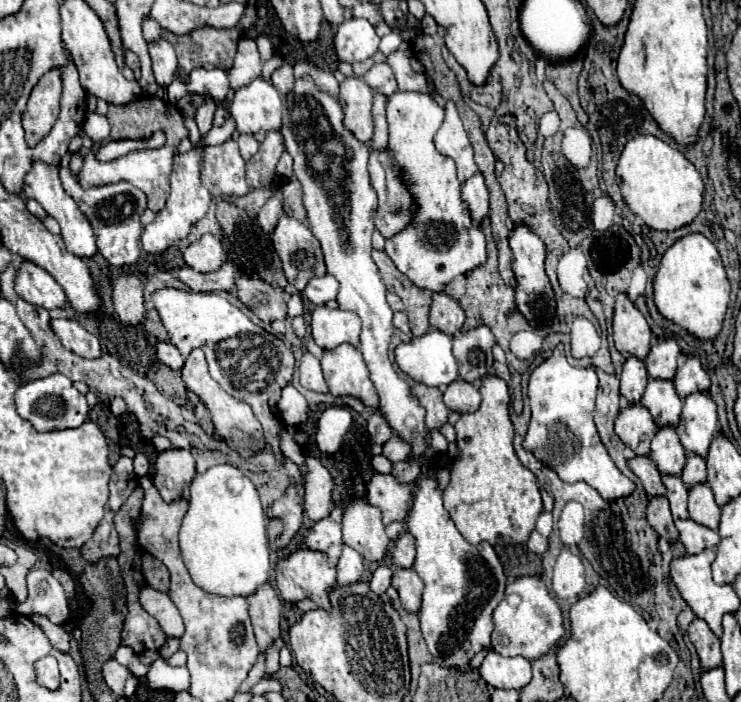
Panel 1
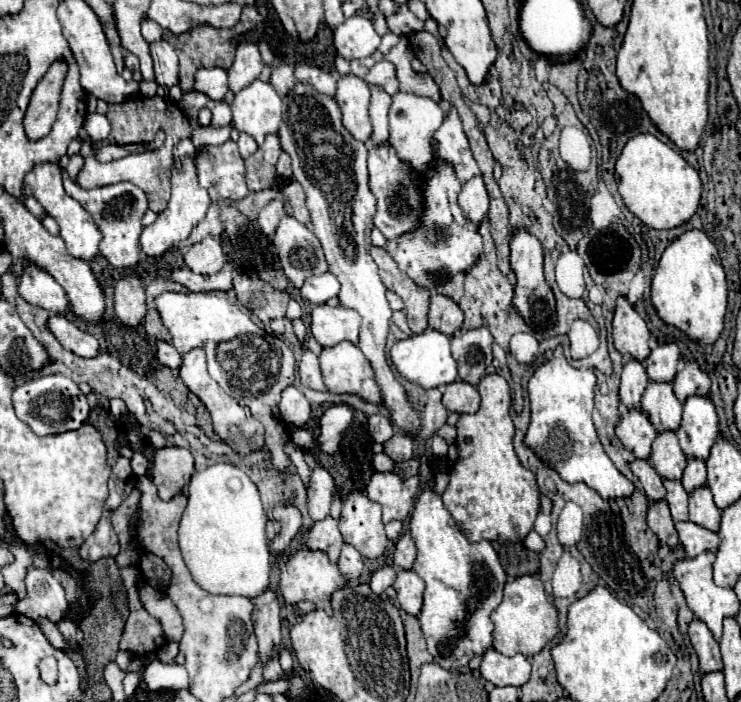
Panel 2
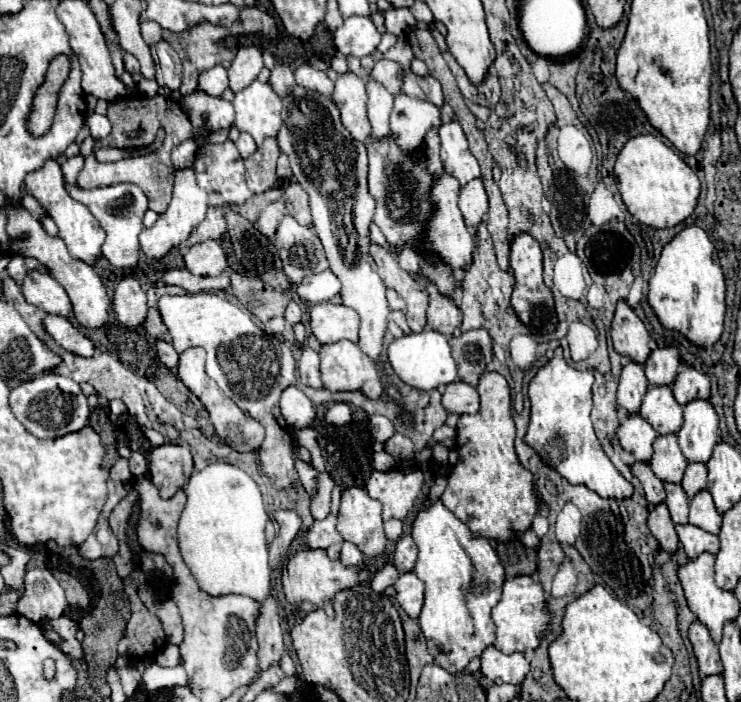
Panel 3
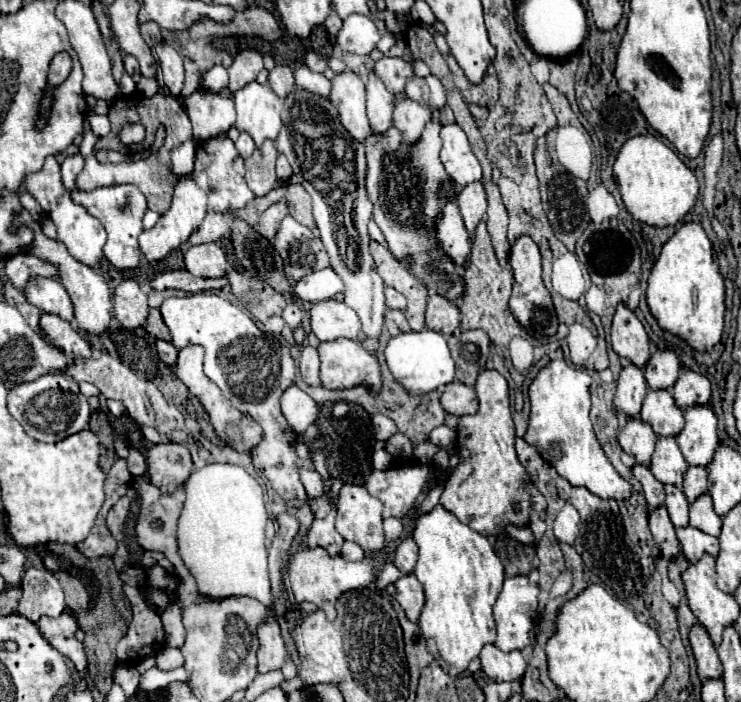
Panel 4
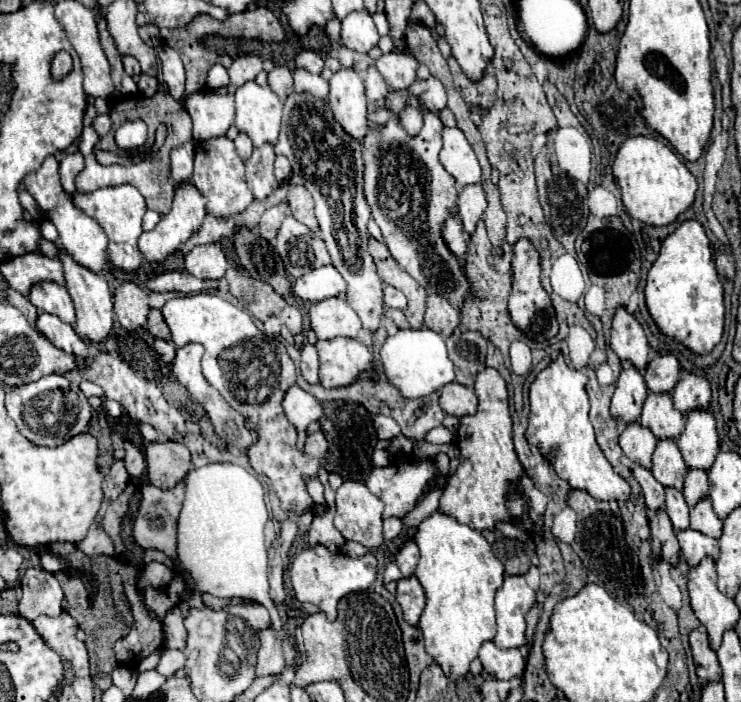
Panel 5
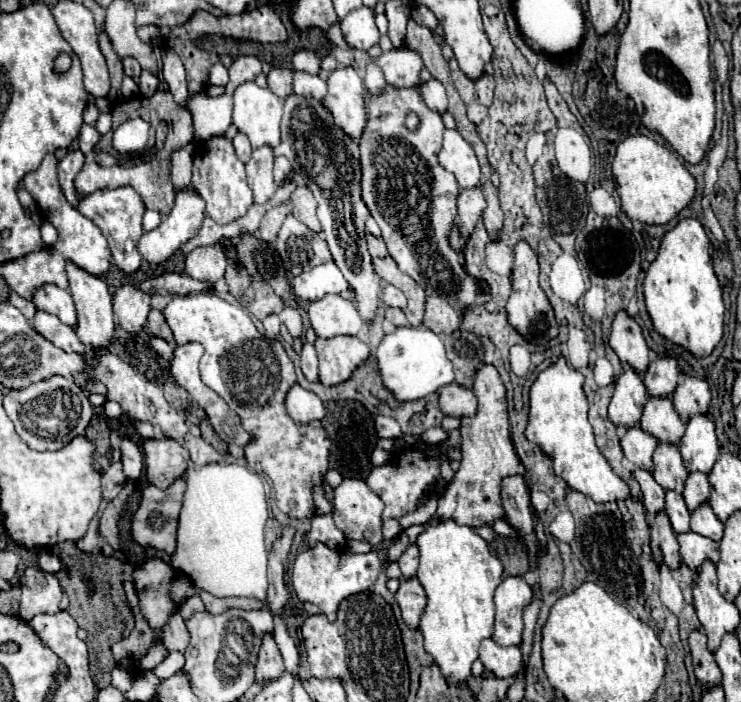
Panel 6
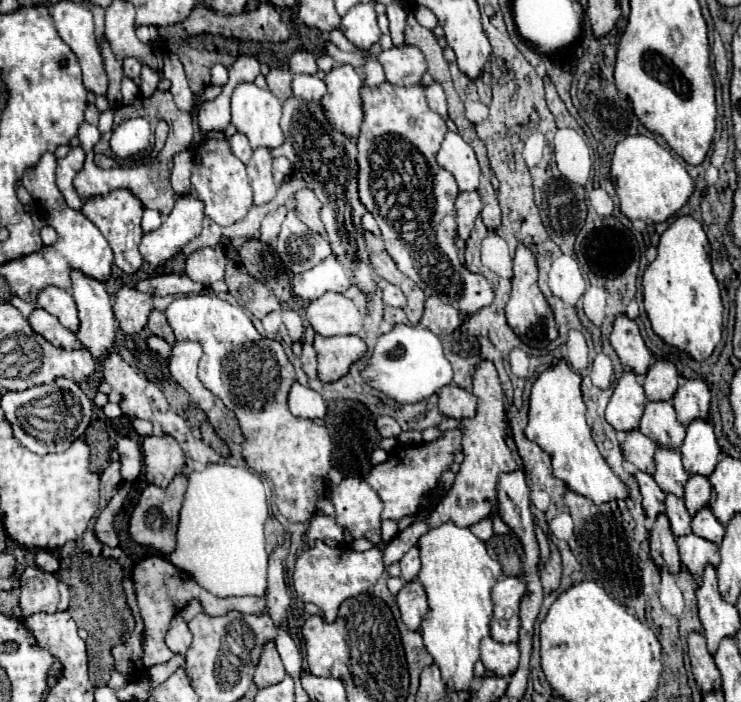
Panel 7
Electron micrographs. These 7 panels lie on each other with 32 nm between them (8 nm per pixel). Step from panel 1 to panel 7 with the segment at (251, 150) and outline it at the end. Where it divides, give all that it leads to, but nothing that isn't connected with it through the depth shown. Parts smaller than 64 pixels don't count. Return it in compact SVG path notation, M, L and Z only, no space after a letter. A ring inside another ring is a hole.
M236 132L234 136L228 138L228 144L230 144L232 152L234 152L244 164L250 160L250 156L252 156L252 148L250 148L250 142L248 142L248 138L246 138L244 134Z

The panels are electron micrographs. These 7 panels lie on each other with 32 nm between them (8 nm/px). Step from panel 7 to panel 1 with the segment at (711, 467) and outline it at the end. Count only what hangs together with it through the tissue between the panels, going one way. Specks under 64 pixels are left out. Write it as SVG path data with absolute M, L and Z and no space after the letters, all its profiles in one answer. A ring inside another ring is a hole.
M708 392L690 394L684 400L684 410L676 434L686 454L698 454L706 458L712 438L718 434L716 404Z

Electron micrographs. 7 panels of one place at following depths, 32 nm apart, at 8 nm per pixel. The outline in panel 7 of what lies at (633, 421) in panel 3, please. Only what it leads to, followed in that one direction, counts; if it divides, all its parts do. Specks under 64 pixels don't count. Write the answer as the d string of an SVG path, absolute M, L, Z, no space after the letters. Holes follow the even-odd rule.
M632 430L626 436L626 444L624 444L624 452L626 452L626 460L632 462L638 470L646 472L646 474L654 474L654 452L656 452L658 444L652 442L648 436L644 436L640 430Z

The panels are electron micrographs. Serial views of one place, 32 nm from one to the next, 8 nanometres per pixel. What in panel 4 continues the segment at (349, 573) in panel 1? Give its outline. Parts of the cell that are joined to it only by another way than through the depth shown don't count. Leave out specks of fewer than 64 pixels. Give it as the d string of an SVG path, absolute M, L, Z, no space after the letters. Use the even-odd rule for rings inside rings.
M346 542L344 546L342 546L342 552L340 552L346 560L362 560L364 558L364 550L358 546L358 544L354 544L354 542Z

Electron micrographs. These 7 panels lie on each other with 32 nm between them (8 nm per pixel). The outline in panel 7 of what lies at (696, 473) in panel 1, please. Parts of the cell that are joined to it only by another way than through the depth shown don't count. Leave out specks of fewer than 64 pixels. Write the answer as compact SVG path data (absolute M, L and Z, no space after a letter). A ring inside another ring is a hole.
M692 476L686 484L686 494L684 494L684 504L690 512L690 516L694 516L698 510L706 508L710 502L710 494L712 494L712 486L708 482L708 478L704 476Z

